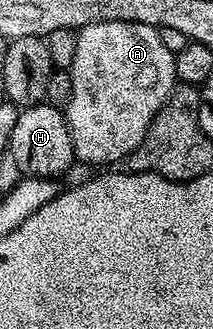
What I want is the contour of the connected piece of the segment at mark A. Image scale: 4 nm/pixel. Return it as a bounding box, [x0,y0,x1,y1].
[64,21,176,167]

